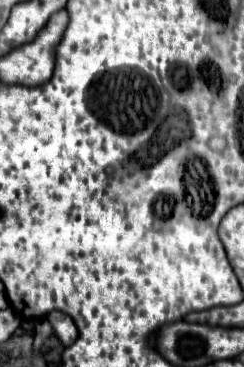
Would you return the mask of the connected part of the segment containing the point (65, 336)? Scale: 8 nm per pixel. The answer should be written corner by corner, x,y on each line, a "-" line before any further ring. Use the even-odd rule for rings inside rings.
52,311
52,313
48,315
48,319
50,319
52,327
54,327
54,333
60,337
60,341
62,341
66,347
72,345
72,343
78,339
78,329
76,329
74,321
72,321
68,315
64,315
62,311

